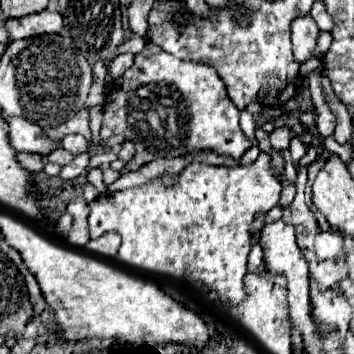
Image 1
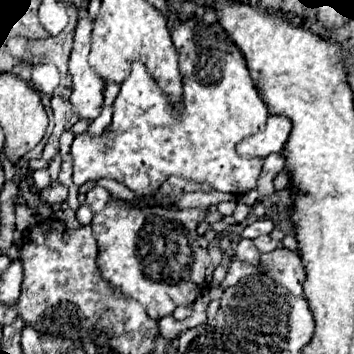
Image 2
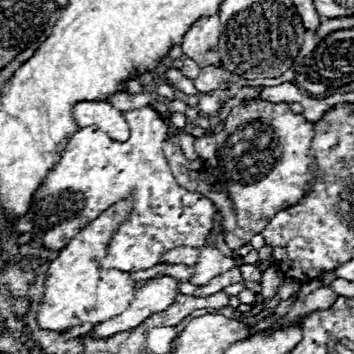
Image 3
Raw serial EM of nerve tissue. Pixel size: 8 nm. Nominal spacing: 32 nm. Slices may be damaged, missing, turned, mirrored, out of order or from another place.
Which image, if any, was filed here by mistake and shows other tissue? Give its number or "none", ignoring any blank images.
none

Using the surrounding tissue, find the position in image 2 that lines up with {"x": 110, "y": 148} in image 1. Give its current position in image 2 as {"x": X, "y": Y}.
{"x": 218, "y": 237}

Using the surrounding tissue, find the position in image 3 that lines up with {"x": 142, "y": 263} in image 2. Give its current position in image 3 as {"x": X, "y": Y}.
{"x": 268, "y": 165}

